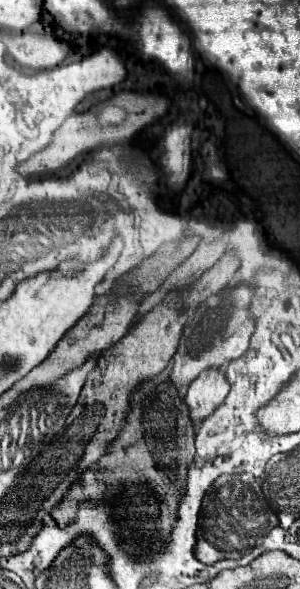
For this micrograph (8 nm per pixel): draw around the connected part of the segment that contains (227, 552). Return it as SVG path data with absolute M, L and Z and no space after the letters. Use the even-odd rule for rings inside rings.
M223 474L203 498L197 528L197 558L205 564L215 564L223 558L241 558L241 546L247 552L277 524L277 514L267 506L261 484L253 474Z

